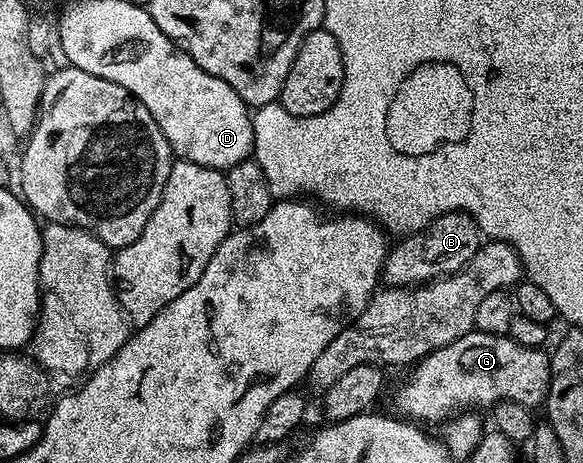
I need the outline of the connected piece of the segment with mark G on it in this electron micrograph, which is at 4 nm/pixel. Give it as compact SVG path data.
M473 330L450 342L450 346L423 356L411 365L409 372L412 373L396 392L395 411L412 422L444 422L457 410L480 410L480 407L488 410L500 400L538 409L548 398L552 361L544 348L522 346L509 335L495 336Z

